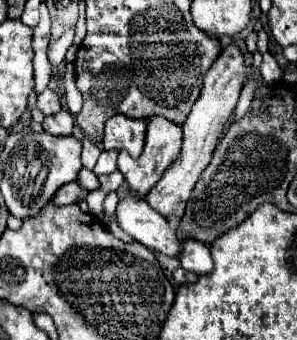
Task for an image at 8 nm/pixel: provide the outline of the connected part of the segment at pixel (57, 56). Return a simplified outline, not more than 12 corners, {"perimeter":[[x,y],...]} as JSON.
{"perimeter":[[68,30],[48,48],[52,68],[66,60],[66,50],[74,40]]}

